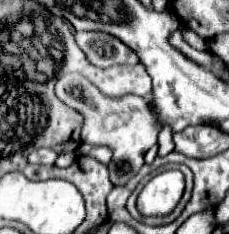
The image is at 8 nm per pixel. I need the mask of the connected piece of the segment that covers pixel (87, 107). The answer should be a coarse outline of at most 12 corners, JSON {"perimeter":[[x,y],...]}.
{"perimeter":[[60,76],[56,96],[84,114],[82,142],[114,150],[126,184],[163,128],[138,96],[108,100],[86,78]]}

